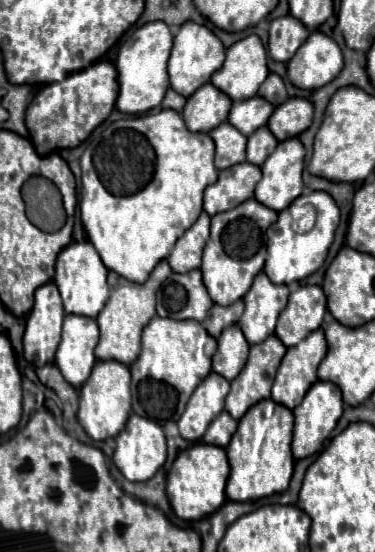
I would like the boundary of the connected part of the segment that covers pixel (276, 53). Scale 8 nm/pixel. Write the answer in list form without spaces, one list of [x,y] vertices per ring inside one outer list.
[[[293,16],[273,20],[269,28],[269,56],[277,62],[289,62],[307,36],[309,30]]]

